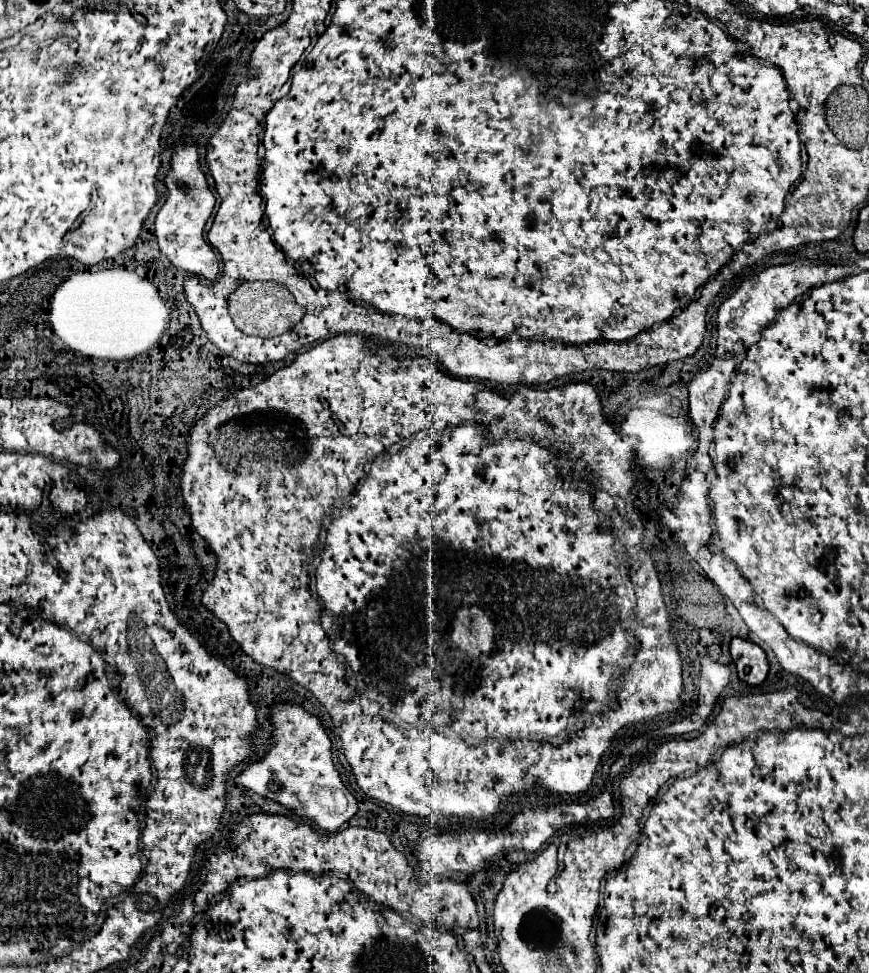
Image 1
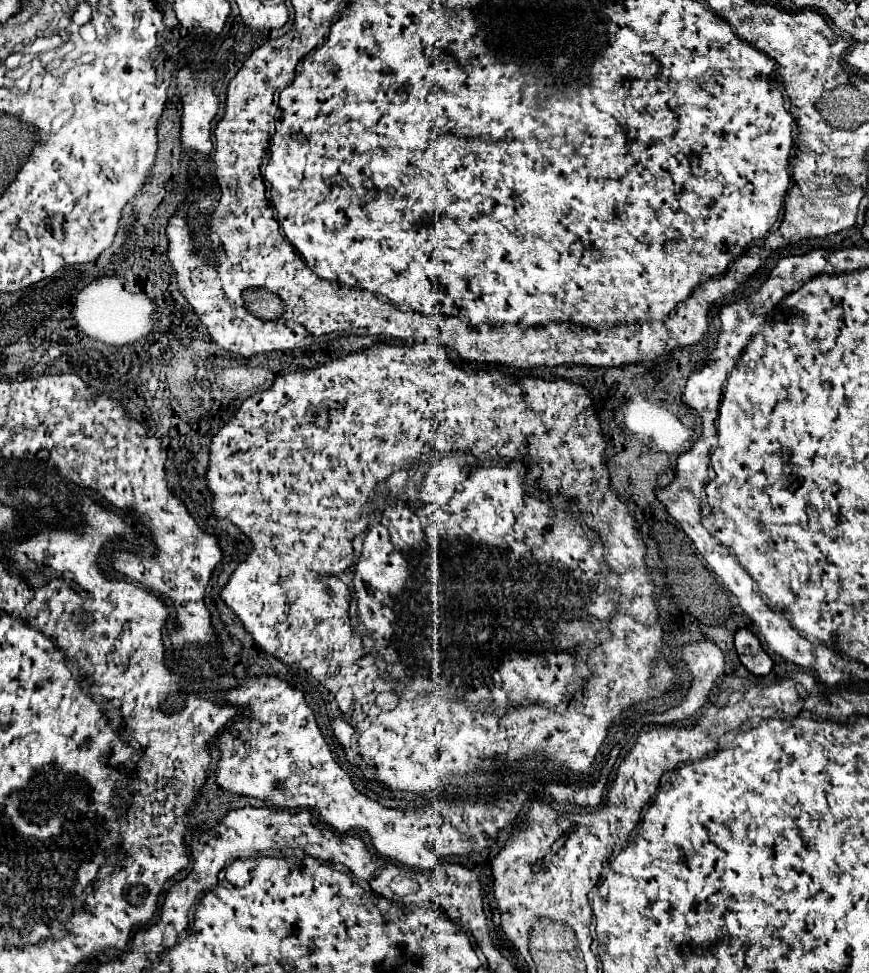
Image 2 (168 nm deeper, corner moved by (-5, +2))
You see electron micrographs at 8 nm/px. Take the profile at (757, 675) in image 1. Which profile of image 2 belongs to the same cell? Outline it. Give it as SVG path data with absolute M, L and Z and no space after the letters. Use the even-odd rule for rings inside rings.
M739 628L737 630L735 648L737 648L741 664L749 672L753 672L757 676L767 676L771 672L773 660L769 658L769 654L763 650L759 638L749 628Z

